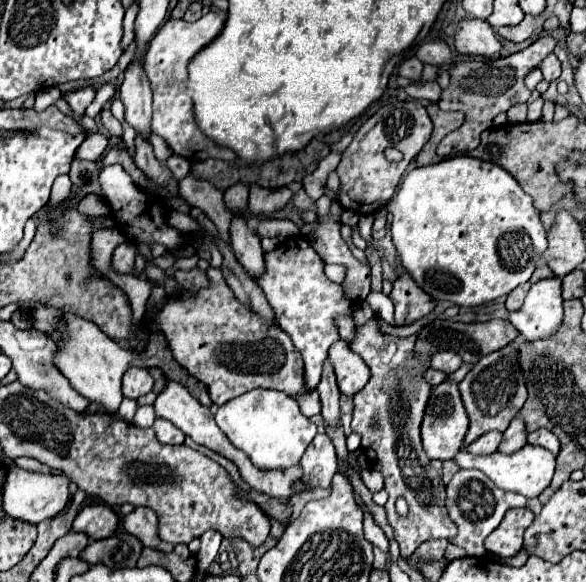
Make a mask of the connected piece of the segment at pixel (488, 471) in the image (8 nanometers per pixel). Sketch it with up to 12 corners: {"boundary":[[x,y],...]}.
{"boundary":[[547,449],[459,451],[463,469],[483,471],[499,489],[539,497],[555,471]]}

